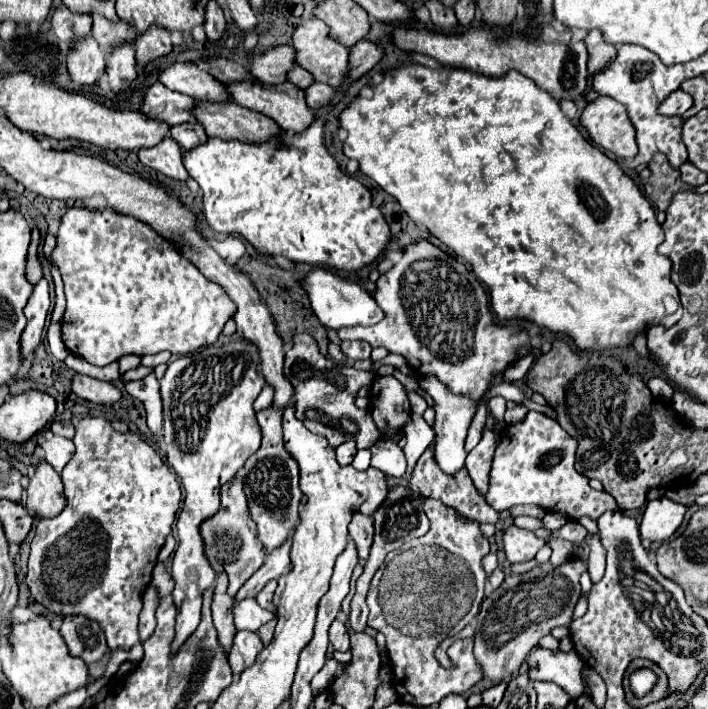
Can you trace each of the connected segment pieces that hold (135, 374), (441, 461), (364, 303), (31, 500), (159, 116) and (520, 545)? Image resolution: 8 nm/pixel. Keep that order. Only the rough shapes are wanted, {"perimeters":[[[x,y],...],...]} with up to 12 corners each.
{"perimeters":[[[140,365],[122,374],[122,381],[139,380],[153,372]],[[434,375],[418,377],[432,397],[436,461],[464,467],[464,439],[480,399],[454,395]],[[326,267],[300,285],[324,327],[376,325],[378,303]],[[40,461],[26,489],[26,507],[56,517],[66,497],[60,475]],[[152,83],[140,113],[154,121],[194,123],[192,97]],[[510,525],[504,551],[510,563],[534,559],[546,539]]]}

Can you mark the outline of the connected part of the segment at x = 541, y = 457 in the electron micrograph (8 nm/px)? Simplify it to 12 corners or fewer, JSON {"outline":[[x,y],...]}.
{"outline":[[530,411],[500,435],[488,503],[598,519],[612,495],[574,469],[576,439]]}

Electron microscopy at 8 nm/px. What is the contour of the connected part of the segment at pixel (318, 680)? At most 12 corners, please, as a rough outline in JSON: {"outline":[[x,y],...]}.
{"outline":[[326,659],[326,667],[312,679],[312,689],[328,687],[346,665]]}

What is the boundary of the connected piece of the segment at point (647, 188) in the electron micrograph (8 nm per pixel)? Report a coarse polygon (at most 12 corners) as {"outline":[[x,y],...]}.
{"outline":[[656,153],[642,187],[658,211],[676,191],[688,191],[666,155]]}

